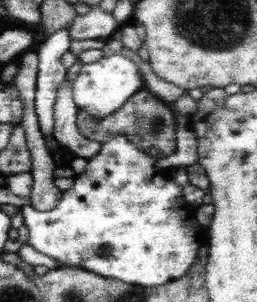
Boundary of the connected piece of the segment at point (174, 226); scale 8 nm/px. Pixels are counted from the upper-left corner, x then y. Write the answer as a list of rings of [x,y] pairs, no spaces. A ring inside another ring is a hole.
[[[122,136],[114,137],[103,142],[99,153],[96,154],[95,157],[85,159],[85,161],[87,162],[85,169],[75,174],[74,185],[68,188],[68,190],[62,191],[58,204],[52,210],[45,213],[35,213],[31,205],[23,205],[20,207],[20,213],[22,213],[22,217],[24,217],[23,224],[28,227],[28,245],[32,246],[36,251],[49,256],[52,260],[63,264],[66,268],[88,269],[94,274],[99,274],[104,278],[114,278],[138,286],[164,286],[169,282],[174,282],[178,280],[178,278],[182,278],[192,264],[194,264],[196,256],[198,256],[198,250],[200,250],[200,246],[205,241],[204,227],[199,225],[196,220],[196,208],[187,204],[186,199],[184,199],[184,193],[182,193],[182,188],[189,183],[186,167],[179,166],[176,169],[176,176],[170,179],[170,177],[166,177],[162,169],[156,167],[158,157],[150,157],[148,153],[140,152],[140,149],[136,149],[136,145],[132,145],[132,142]]]

